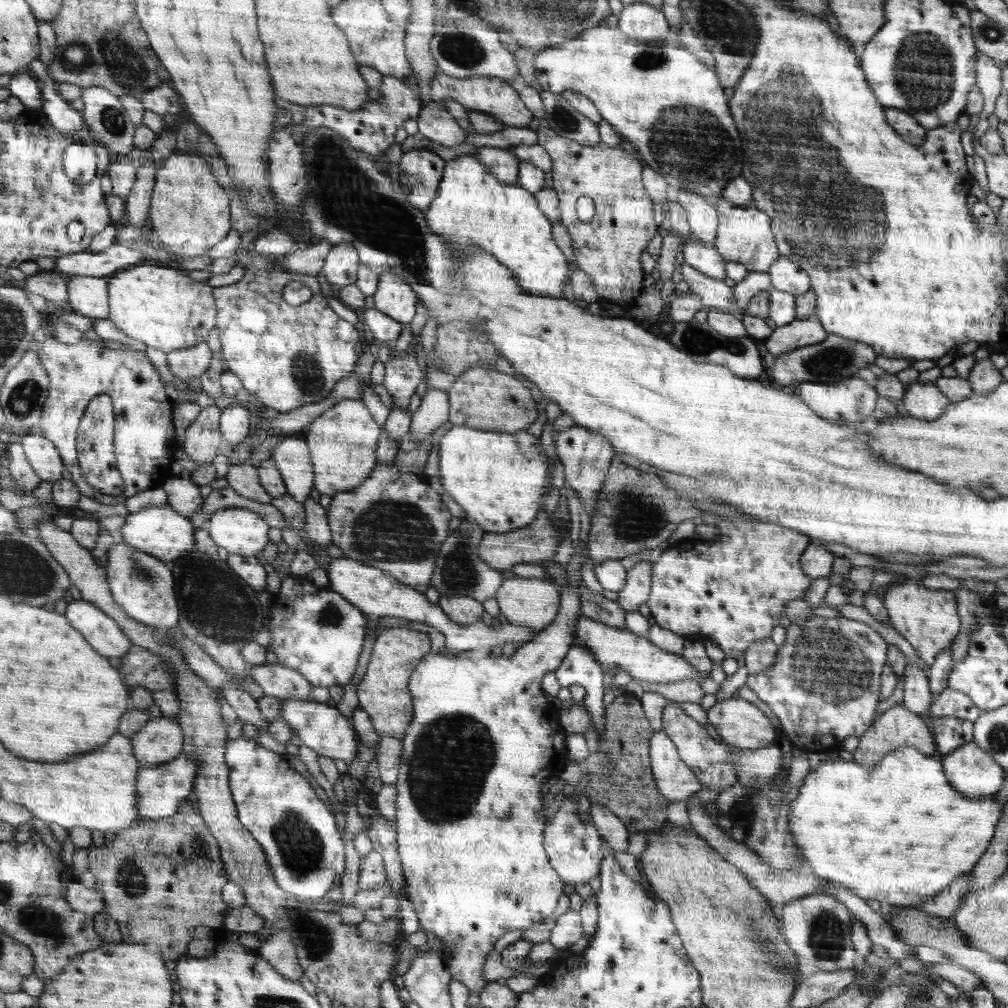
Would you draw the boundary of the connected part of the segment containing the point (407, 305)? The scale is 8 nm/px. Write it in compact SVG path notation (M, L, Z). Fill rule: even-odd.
M394 272L379 275L377 289L372 298L376 309L402 324L412 322L419 302L413 287Z

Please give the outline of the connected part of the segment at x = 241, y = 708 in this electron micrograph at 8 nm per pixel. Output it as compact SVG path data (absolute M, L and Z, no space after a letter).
M225 685L222 696L234 707L238 719L244 723L254 724L258 729L266 729L269 726L270 722L262 715L258 706L259 700L252 698L246 691Z

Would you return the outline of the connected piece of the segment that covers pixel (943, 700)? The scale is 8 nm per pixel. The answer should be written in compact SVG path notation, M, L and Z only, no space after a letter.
M946 687L936 698L933 698L930 712L931 719L954 716L971 721L979 719L981 714L982 710L977 708L970 695L950 687Z

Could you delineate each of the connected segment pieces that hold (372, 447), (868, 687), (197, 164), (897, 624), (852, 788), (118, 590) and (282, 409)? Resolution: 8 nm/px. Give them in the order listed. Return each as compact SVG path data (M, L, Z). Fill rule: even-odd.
M360 399L338 401L318 416L306 433L306 442L310 442L308 448L317 476L315 489L321 495L334 497L338 493L353 491L353 488L361 486L369 479L368 474L376 466L378 434L380 426Z
M814 615L802 623L789 626L786 630L785 641L778 647L778 652L776 652L774 664L767 670L764 670L764 672L760 672L760 674L748 674L746 686L748 686L750 690L753 690L762 702L766 702L772 711L774 711L776 717L780 719L782 728L779 730L782 730L784 742L789 745L791 751L795 750L806 753L830 752L831 750L838 748L847 736L857 736L860 738L860 736L864 735L866 730L869 730L870 726L873 726L874 724L874 719L876 719L876 708L881 700L880 679L878 678L878 648L889 648L889 644L886 644L884 638L866 623L852 620L849 617L844 617L842 615L837 615L833 618L818 617Z
M177 151L158 171L150 212L152 230L160 234L164 248L178 256L206 256L233 232L230 196L232 194L220 186L212 174L212 166L204 158Z
M903 579L897 586L892 586L883 597L883 603L889 614L891 626L898 634L902 634L918 658L930 666L936 662L941 652L948 651L957 638L960 628L960 609L957 604L956 592L945 589L932 590L916 580Z
M906 745L896 751L889 752L872 769L866 768L866 765L858 764L857 761L846 755L836 760L823 761L818 768L808 773L799 788L797 798L791 802L789 828L792 829L797 847L804 855L805 864L808 864L816 875L852 890L854 894L864 900L874 899L883 905L897 905L898 907L918 907L920 904L930 902L934 896L940 894L950 884L971 872L982 854L986 852L990 841L994 838L996 824L1002 818L1003 807L998 803L995 795L982 797L982 799L972 799L962 795L949 780L941 757L928 756L916 747Z
M120 535L107 555L108 565L105 570L109 574L110 586L118 604L122 604L130 616L146 625L168 629L178 627L181 610L176 596L176 576L168 568L171 564L134 547Z
M253 242L238 250L238 264L244 267L244 274L238 283L218 287L215 296L218 297L218 329L222 342L222 356L230 371L240 377L244 390L258 396L269 413L287 413L300 406L320 402L330 394L336 382L350 376L362 354L362 340L356 332L354 324L338 318L326 304L322 288L314 276L294 274L281 262L278 256L274 260L260 258L254 252ZM299 280L312 291L312 297L300 304L292 306L282 297L282 290L287 284Z

